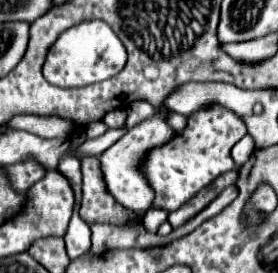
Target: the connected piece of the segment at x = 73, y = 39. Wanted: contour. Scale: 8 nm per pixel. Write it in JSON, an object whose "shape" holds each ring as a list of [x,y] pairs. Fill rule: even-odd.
{"shape":[[[92,20],[66,30],[56,40],[44,62],[44,78],[50,84],[62,88],[88,86],[116,76],[124,68],[124,64],[126,64],[126,48],[120,42],[120,38],[114,34],[114,30],[108,24],[100,20]]]}

